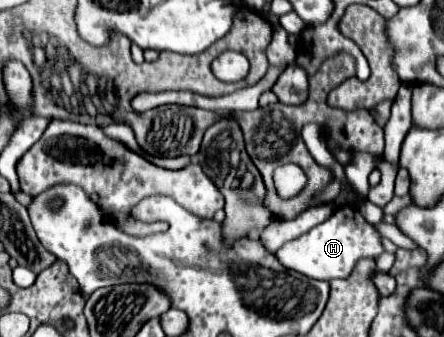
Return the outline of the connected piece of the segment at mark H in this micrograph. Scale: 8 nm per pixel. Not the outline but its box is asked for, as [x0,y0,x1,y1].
[276,204,384,282]

